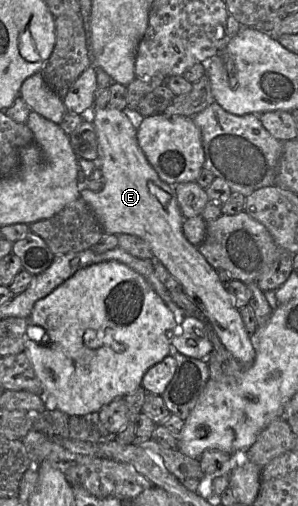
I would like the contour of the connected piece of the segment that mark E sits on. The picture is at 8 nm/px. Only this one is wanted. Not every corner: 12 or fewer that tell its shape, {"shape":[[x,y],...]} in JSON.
{"shape":[[93,108],[104,187],[80,190],[105,234],[149,245],[243,366],[239,309],[183,233],[122,110]]}

